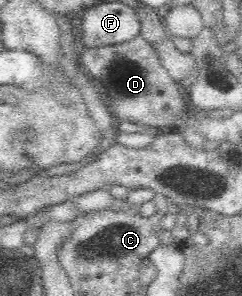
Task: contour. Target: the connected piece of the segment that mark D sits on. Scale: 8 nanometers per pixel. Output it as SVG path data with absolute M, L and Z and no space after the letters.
M140 34L121 44L86 48L78 64L91 74L103 100L116 122L129 121L155 130L180 128L186 113L186 100L161 64L155 47Z

